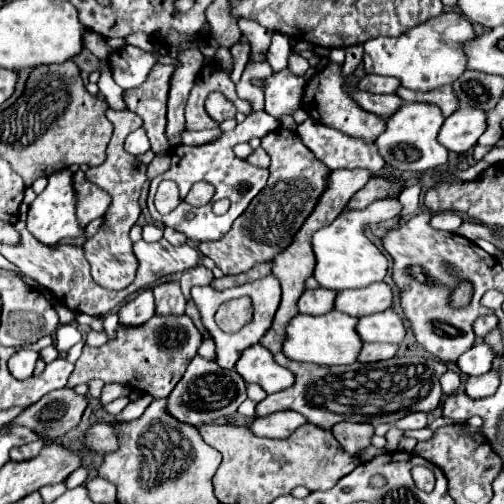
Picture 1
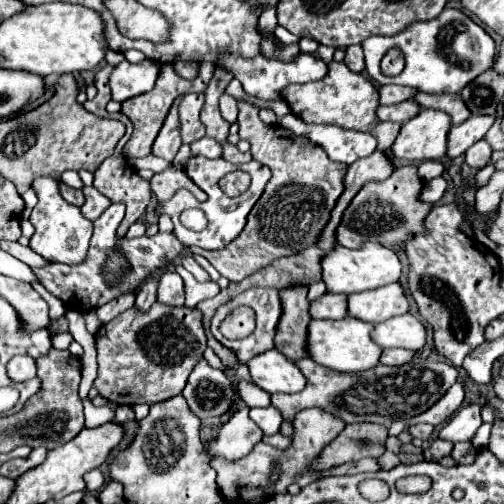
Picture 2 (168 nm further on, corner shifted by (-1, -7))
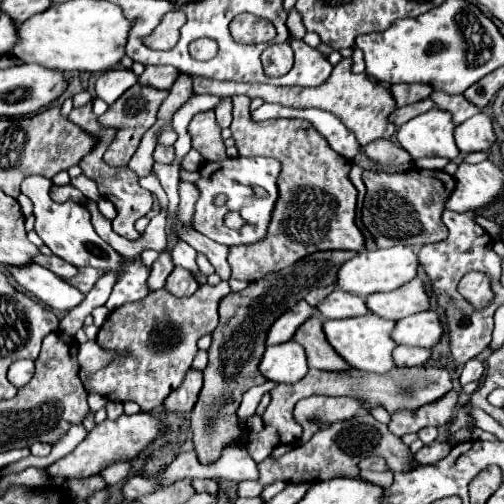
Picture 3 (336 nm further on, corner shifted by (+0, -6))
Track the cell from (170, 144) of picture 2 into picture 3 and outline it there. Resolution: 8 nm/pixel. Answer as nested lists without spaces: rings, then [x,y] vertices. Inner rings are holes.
[[[165,146],[155,148],[155,162],[173,164],[173,160],[175,160],[175,150],[173,148],[165,148]]]

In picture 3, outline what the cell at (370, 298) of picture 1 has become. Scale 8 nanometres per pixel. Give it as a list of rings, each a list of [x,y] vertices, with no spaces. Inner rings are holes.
[[[419,278],[407,282],[405,286],[401,286],[399,290],[393,290],[393,292],[369,294],[365,298],[365,302],[373,314],[399,316],[399,318],[395,318],[395,322],[431,308],[429,306],[429,294],[427,294],[425,286]]]

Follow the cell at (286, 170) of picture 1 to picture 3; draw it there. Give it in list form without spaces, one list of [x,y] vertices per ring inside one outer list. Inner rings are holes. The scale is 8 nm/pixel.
[[[231,96],[233,100],[233,122],[231,122],[231,134],[235,140],[235,146],[239,150],[239,156],[271,156],[279,158],[283,162],[283,174],[279,176],[279,202],[275,204],[275,214],[269,226],[269,234],[263,242],[247,244],[247,246],[235,246],[229,248],[229,266],[231,266],[231,278],[255,282],[265,278],[271,272],[279,272],[291,264],[295,264],[299,258],[319,252],[319,250],[365,250],[365,238],[363,232],[355,224],[355,206],[357,206],[357,188],[349,180],[351,162],[343,156],[339,156],[335,150],[331,150],[329,142],[305,120],[299,118],[277,118],[277,120],[265,120],[265,122],[251,122],[249,118],[249,98],[247,96]]]

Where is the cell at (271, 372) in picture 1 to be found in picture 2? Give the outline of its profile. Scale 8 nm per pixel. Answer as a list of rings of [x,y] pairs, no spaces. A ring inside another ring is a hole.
[[[276,349],[264,351],[248,361],[250,369],[250,379],[254,385],[260,389],[272,393],[298,393],[304,385],[306,379],[300,373],[300,369],[280,355]]]

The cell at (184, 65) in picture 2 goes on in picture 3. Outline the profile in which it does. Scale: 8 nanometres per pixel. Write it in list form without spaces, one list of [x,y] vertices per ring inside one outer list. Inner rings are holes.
[[[343,58],[335,68],[333,76],[317,88],[301,88],[301,86],[269,86],[269,84],[237,84],[237,82],[209,82],[207,78],[193,78],[193,92],[195,94],[215,94],[215,96],[233,96],[245,94],[249,98],[263,98],[265,102],[275,102],[291,108],[321,108],[337,118],[355,132],[361,146],[367,146],[375,138],[391,138],[395,126],[389,122],[389,114],[397,108],[391,92],[387,86],[371,80],[367,74],[353,74],[351,72],[351,58]]]

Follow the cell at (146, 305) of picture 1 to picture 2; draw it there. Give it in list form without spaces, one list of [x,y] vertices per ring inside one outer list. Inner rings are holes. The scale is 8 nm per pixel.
[[[156,279],[144,281],[144,287],[140,287],[140,291],[136,293],[136,309],[138,311],[146,313],[156,303],[156,287],[158,287]]]

